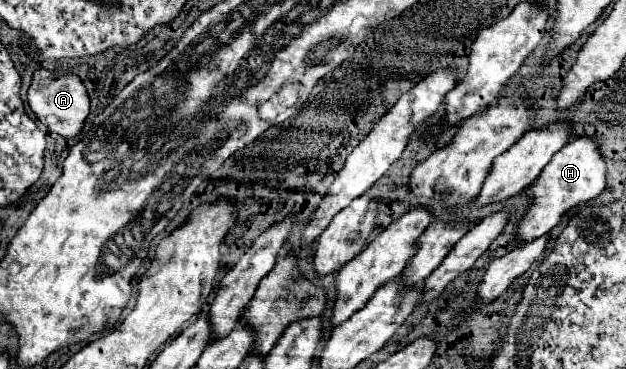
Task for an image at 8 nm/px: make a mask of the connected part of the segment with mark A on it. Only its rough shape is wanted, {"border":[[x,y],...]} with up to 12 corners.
{"border":[[39,70],[29,106],[51,132],[73,138],[89,96],[73,74]]}

